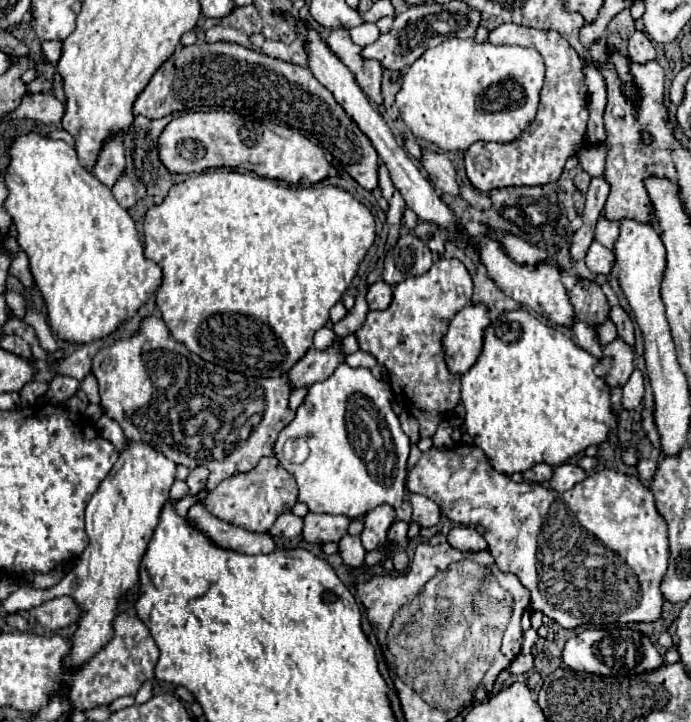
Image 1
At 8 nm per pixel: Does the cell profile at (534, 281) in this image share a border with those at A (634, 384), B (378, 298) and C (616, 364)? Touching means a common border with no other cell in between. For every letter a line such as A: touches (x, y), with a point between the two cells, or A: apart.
A: apart
B: apart
C: apart

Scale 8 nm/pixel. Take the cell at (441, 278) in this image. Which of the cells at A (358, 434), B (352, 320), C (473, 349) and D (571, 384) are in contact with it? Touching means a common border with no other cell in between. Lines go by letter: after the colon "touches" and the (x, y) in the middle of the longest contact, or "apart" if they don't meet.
A: touches (390, 388)
B: touches (363, 321)
C: touches (443, 337)
D: touches (460, 388)

